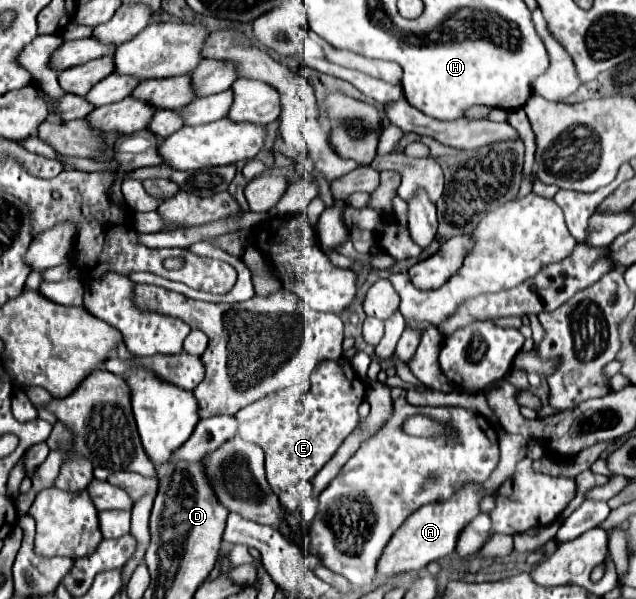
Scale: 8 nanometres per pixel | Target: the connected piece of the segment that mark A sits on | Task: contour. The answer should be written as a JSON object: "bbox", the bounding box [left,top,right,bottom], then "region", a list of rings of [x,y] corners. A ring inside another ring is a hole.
{"bbox":[376,485,482,577],"region":[[[468,485],[460,489],[450,501],[426,505],[412,513],[384,547],[384,553],[376,563],[376,573],[380,577],[390,577],[404,571],[422,571],[430,561],[438,561],[454,553],[460,531],[464,529],[464,525],[468,525],[468,521],[472,521],[480,513],[478,503],[482,497],[478,495],[478,489],[480,485]]]}

